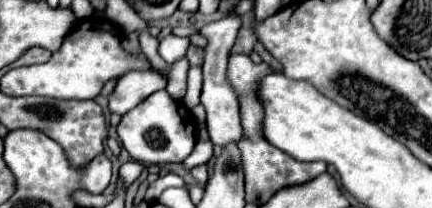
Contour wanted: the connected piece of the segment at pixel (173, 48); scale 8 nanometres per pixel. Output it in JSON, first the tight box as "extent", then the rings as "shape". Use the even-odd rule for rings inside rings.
{"extent":[158,33,190,65],"shape":[[[170,33],[170,35],[160,39],[158,53],[168,65],[172,65],[174,61],[186,55],[188,43],[190,43],[188,37],[176,37]]]}

